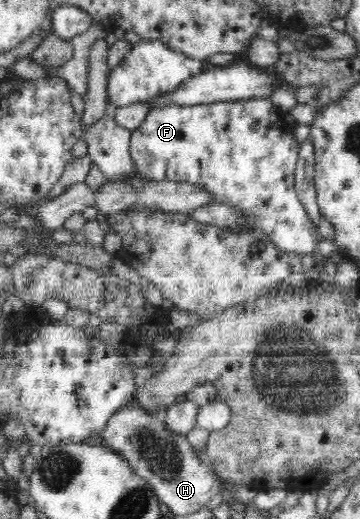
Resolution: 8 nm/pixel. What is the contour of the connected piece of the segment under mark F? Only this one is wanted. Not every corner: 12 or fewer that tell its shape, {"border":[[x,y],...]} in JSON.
{"border":[[270,99],[154,107],[136,171],[203,187],[280,251],[322,237]]}

